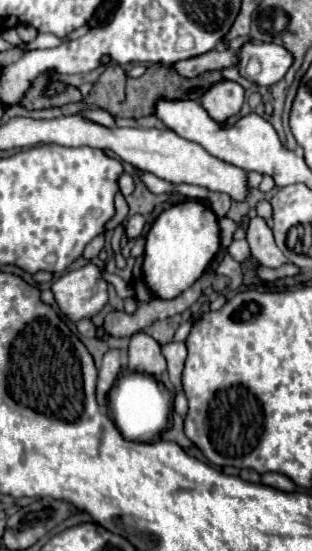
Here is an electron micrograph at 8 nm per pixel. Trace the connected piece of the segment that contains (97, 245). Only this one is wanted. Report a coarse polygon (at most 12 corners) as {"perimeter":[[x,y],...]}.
{"perimeter":[[103,234],[85,246],[83,258],[93,260],[103,248]]}

